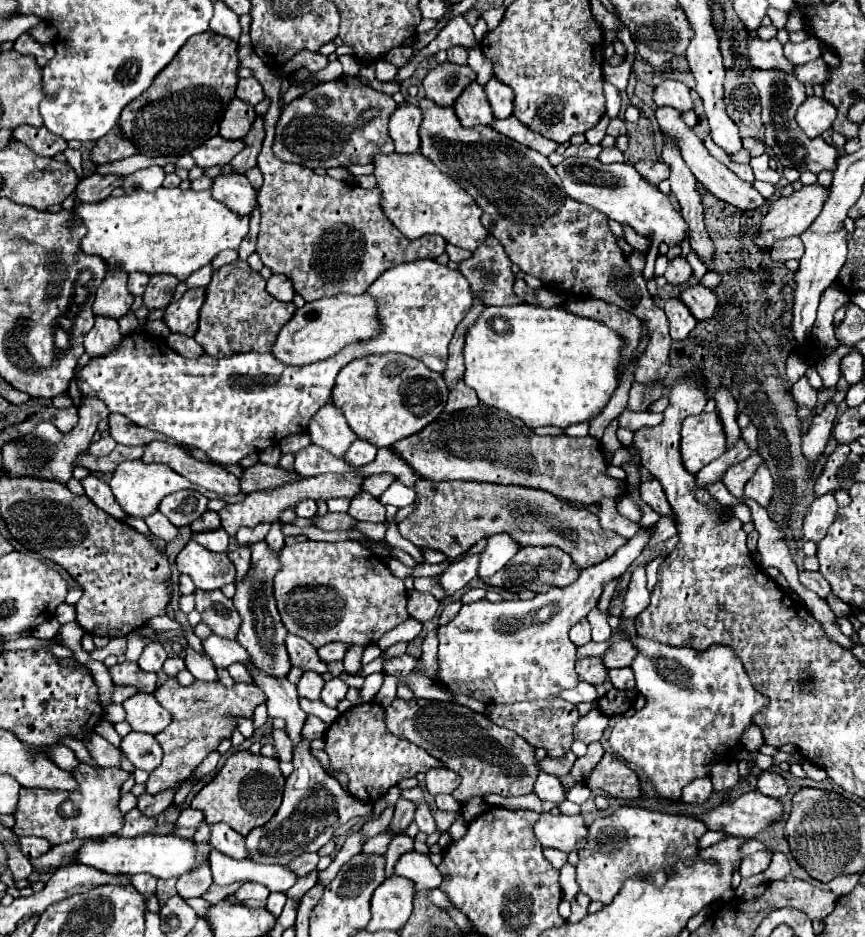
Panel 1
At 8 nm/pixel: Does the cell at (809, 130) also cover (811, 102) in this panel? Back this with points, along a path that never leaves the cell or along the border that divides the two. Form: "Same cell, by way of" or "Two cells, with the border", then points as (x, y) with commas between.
Same cell, by way of (811, 116)

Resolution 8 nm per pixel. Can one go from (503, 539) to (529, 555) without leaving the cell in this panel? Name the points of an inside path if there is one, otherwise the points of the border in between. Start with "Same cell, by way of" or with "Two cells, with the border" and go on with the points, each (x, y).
Two cells, with the border (483, 579), (488, 579), (490, 576), (496, 574), (496, 572), (499, 572), (523, 547)

